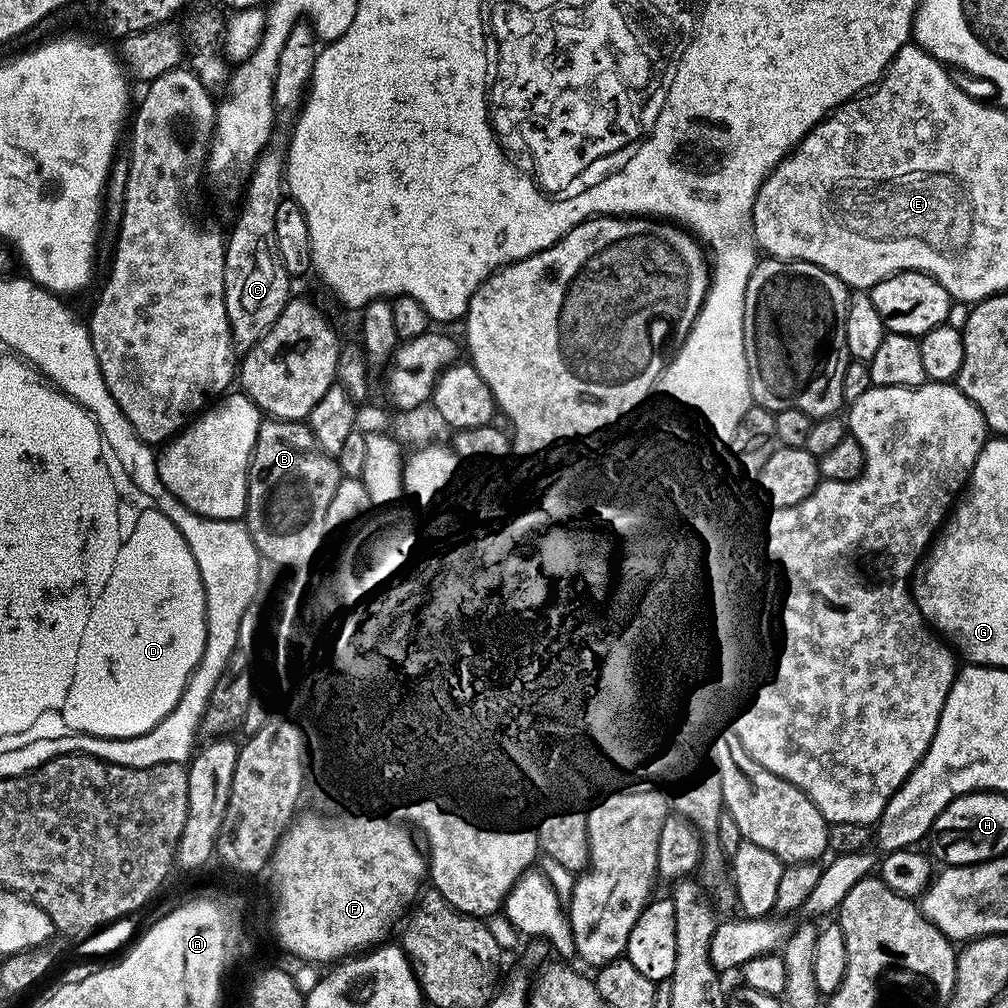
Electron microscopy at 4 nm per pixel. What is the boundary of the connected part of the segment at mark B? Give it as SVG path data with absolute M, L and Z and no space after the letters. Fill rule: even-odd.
M266 420L261 423L259 434L256 436L255 446L252 450L252 460L248 464L247 480L247 506L245 508L244 525L248 533L252 536L252 541L257 550L260 551L261 557L272 564L277 564L280 568L296 568L292 570L304 570L309 567L308 564L320 552L320 547L324 544L324 536L329 535L326 526L326 510L330 507L330 502L334 499L334 490L338 490L338 482L342 479L340 468L333 457L326 456L320 449L317 449L312 432L308 426L301 421L283 421L283 420Z

